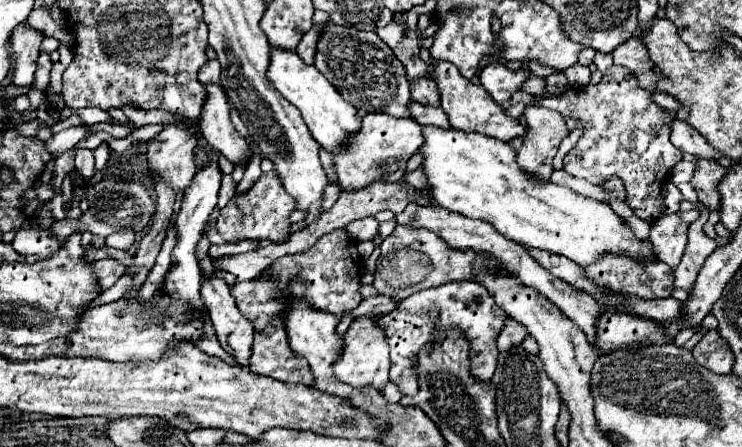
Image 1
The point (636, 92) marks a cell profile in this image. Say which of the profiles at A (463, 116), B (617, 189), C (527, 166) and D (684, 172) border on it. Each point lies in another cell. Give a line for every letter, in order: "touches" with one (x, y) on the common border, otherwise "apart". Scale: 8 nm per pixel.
A: touches (509, 115)
B: touches (622, 183)
C: touches (544, 107)
D: touches (672, 168)

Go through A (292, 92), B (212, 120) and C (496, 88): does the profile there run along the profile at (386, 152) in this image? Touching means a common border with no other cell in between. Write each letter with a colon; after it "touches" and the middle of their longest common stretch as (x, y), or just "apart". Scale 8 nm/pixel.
A: touches (347, 136)
B: apart
C: apart

